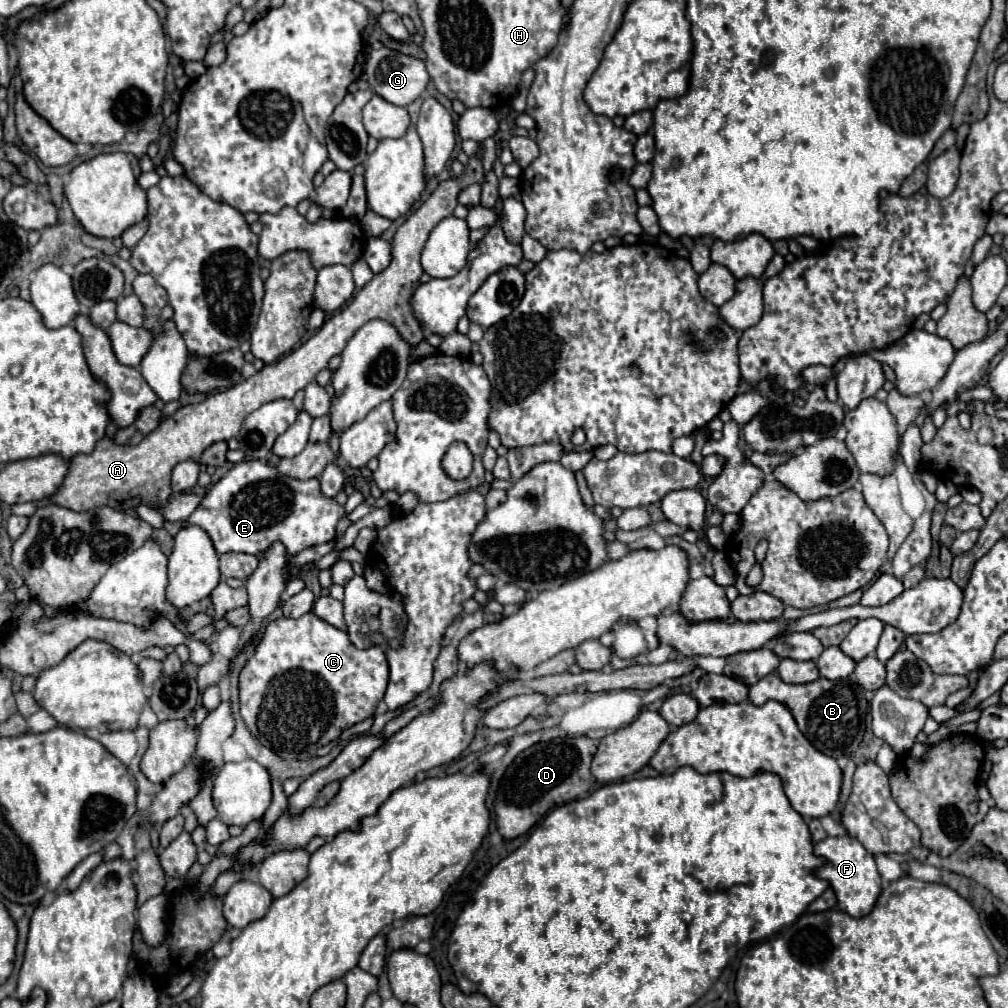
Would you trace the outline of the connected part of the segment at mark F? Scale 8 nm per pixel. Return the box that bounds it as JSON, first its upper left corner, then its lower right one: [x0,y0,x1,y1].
[814,835,882,917]

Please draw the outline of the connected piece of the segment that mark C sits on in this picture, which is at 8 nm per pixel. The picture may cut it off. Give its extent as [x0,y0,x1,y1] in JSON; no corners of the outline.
[240,613,388,761]

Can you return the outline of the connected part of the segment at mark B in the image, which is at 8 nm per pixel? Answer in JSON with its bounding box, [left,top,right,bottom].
[750,673,868,759]

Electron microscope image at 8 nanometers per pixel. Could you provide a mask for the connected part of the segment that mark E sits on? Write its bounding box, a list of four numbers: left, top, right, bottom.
[186,461,344,555]

